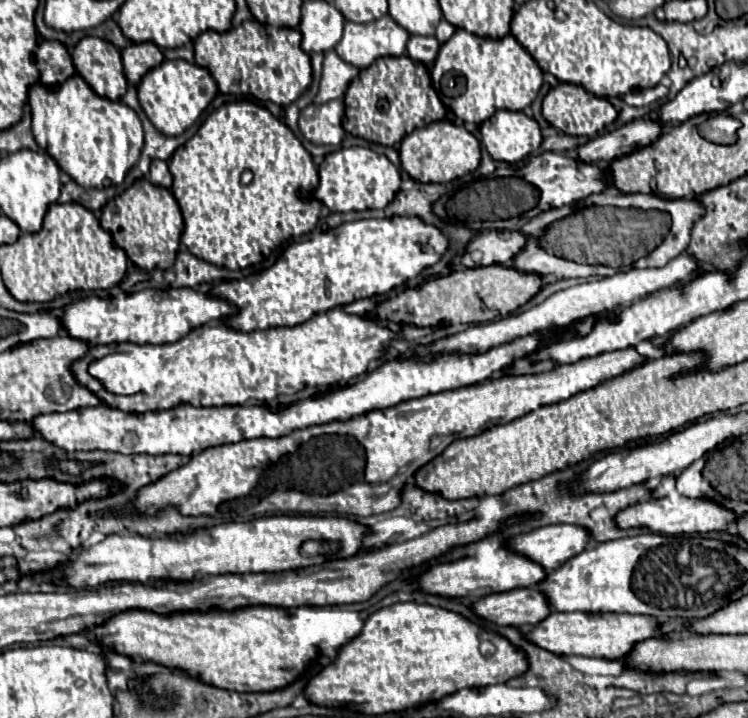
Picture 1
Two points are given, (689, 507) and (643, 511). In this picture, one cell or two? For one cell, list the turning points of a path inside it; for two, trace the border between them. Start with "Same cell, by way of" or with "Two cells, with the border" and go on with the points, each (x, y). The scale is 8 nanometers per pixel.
Same cell, by way of (685, 514)

